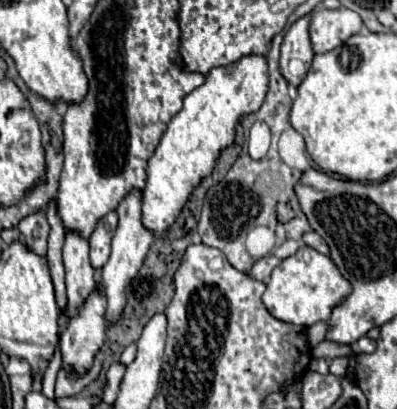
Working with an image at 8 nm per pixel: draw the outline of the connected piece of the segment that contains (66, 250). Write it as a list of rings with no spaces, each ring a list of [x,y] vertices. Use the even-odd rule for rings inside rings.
[[[68,230],[62,248],[68,288],[68,316],[74,316],[84,298],[94,290],[96,278],[88,258],[88,240],[80,238],[78,232]]]

